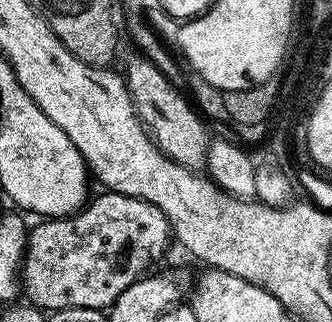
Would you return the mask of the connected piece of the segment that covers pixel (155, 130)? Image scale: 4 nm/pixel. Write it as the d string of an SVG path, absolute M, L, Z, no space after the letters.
M133 52L131 56L128 66L122 69L122 76L132 97L136 117L144 125L145 133L167 157L188 169L199 170L205 164L210 144L209 126L205 118L197 112L193 102L172 85L166 75L162 75L158 67L154 67L154 63L138 52Z

